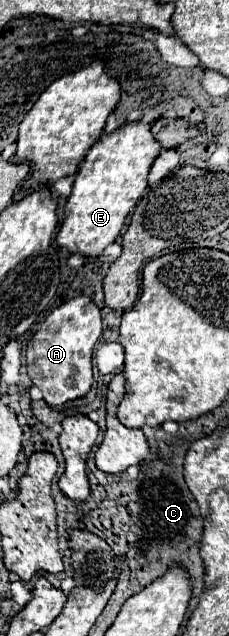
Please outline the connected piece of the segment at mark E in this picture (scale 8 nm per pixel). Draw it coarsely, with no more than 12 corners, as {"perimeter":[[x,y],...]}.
{"perimeter":[[124,122],[78,168],[60,246],[90,258],[118,238],[162,150]]}

